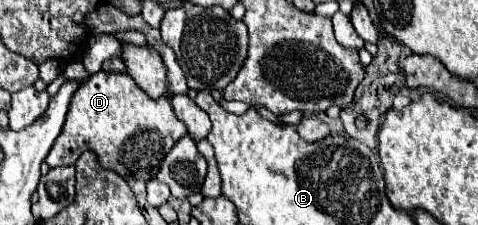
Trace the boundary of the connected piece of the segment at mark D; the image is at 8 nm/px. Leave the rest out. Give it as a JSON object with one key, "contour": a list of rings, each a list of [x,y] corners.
{"contour":[[[99,70],[87,82],[83,82],[83,86],[73,94],[71,104],[69,104],[69,112],[67,112],[67,118],[65,118],[65,126],[63,126],[59,138],[55,140],[51,152],[47,154],[45,162],[49,164],[49,168],[69,166],[83,152],[91,150],[99,156],[99,162],[101,162],[103,168],[115,170],[119,176],[133,176],[133,178],[149,180],[157,174],[159,162],[165,158],[165,154],[185,134],[187,134],[187,128],[183,126],[183,122],[179,122],[179,118],[175,118],[175,112],[171,110],[169,98],[163,96],[163,98],[153,100],[151,96],[143,94],[143,90],[139,90],[139,86],[135,86],[133,78],[127,76],[125,72]]]}

